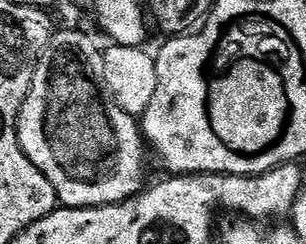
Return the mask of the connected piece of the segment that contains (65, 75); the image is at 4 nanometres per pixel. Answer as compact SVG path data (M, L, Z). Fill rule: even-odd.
M56 31L39 56L29 94L19 111L19 145L33 166L49 178L56 201L65 208L119 204L139 195L145 188L143 171L147 168L149 148L140 121L125 114L125 110L107 95L103 54L104 49L98 48L83 32Z

